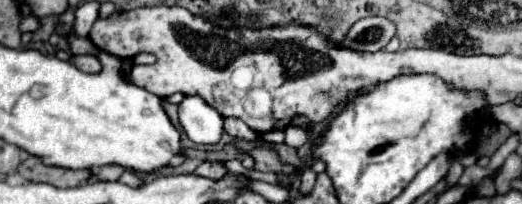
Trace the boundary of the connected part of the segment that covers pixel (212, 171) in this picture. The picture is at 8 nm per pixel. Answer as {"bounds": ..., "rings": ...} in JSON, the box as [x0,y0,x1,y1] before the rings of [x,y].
{"bounds":[195,163,227,181],"rings":[[[203,163],[203,165],[199,165],[199,167],[195,169],[195,175],[217,181],[217,179],[221,179],[223,175],[227,175],[227,169],[225,169],[223,165],[219,165],[219,163]]]}

